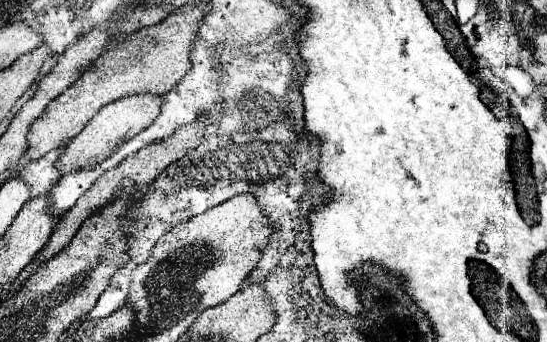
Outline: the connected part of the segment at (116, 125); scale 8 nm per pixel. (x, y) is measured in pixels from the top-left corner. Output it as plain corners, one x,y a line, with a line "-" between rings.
140,95
140,97
122,97
120,101
114,101
112,105
100,109
100,113
96,113
96,117
84,127
84,131
78,133
64,151
60,151
60,157
56,161
56,169
60,171
60,175
68,175
80,169
94,169
96,165
100,165
104,159
108,159
108,155
114,153
114,149
136,137
158,117
160,103
162,97

